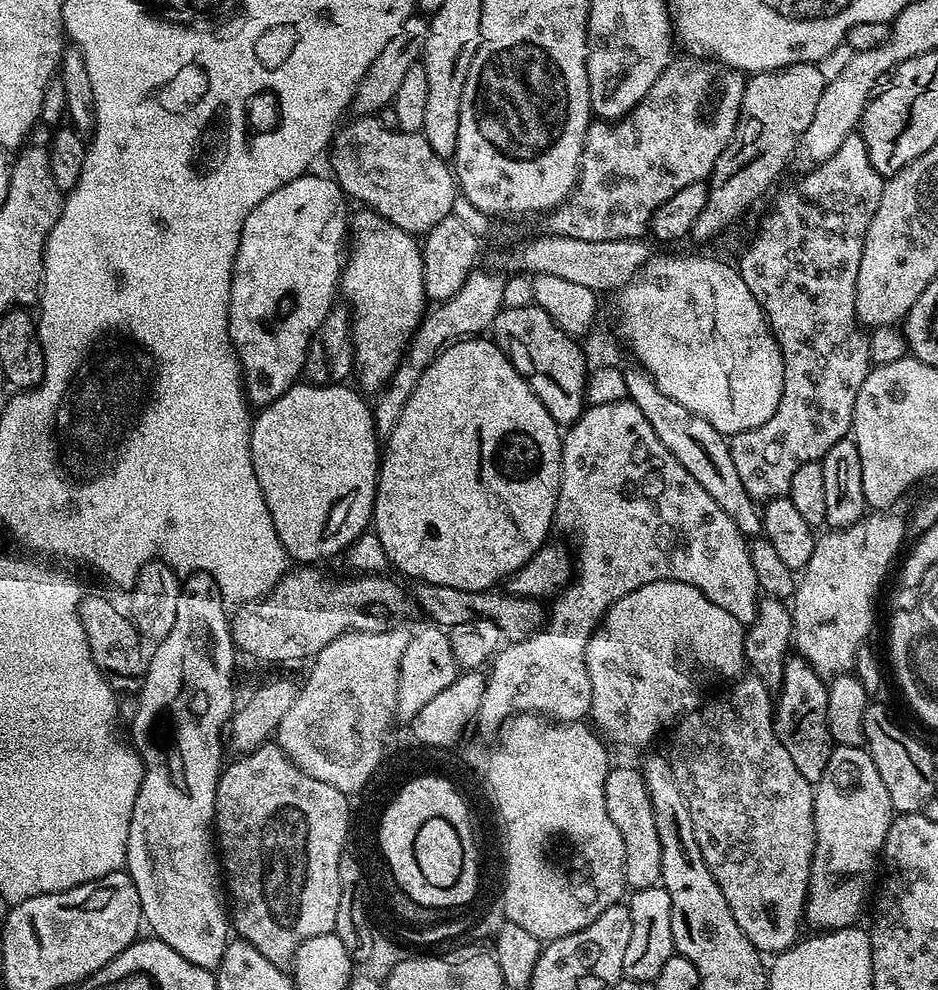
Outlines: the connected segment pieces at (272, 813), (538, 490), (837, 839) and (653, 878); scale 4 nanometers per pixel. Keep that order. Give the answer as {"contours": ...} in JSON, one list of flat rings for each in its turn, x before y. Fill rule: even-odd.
{"contours":[[[275,742,263,744,252,752,246,752,235,757,236,761,229,763,221,771,220,781,216,787,216,819,214,821,214,836,218,841,218,855,222,865,223,875,226,877,226,892,230,897,230,924,235,935,244,940,262,958,266,958,271,964,281,966,291,965,296,956,298,946,310,938,318,938,327,932,335,932,338,911,336,906,337,880,336,880,336,856,344,836,345,806,341,796,334,792,331,786,313,783,307,776,298,773,298,766,280,749]],[[469,338,457,340,443,348,436,360,429,366,422,378,418,378,418,386,410,394,402,414,398,414,398,422,394,430,386,437,380,457,380,476,376,480,376,501,372,507,370,521,374,533,381,540,382,549,388,556,389,565,400,572,405,572,416,582,450,586,463,592,483,592,497,587,499,582,507,581,525,562,544,547,549,539,548,531,554,528,556,518,556,499,560,493,560,441,561,425,542,406,542,402,534,394,525,376,506,358,506,354,491,338]],[[833,747,830,754,830,762,826,762,826,770,822,778,814,785,814,822,816,823,816,853,812,855,812,869,808,879,808,902,804,905,804,914,807,923,813,924,816,930,831,930,833,928,850,928,857,923,856,920,864,912,864,907,869,907,870,897,874,892,874,885,878,880,878,857,884,850,884,839,892,825,894,809,890,802,890,794,886,794,886,785,882,782,882,777,878,774,878,766,870,758,870,754,863,747,842,748]],[[609,767,606,786,604,787,604,797,606,798,606,810,610,814,610,822,618,826,622,834,622,842,626,846,624,855,624,882,629,889,654,888,660,884,660,867,662,866,662,850,658,842,658,826,654,822,654,810,650,802,650,794,646,790,643,771,636,768,616,768]]]}

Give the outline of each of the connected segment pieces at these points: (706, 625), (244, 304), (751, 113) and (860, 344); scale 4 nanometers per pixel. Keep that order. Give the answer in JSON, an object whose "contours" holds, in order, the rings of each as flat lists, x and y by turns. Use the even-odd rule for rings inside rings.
{"contours":[[[659,580,658,582,650,582,630,594,626,594,618,602,614,602,612,609,604,615,604,619,600,621,599,629,596,635,593,636,590,645,593,653,600,652,600,672,598,668,598,674,593,674,590,678,590,686,592,687,591,723,595,725,597,729,604,728,605,733,603,732,603,735,607,737,609,741,612,739,614,743,621,744,624,748,646,747,667,724,673,723,672,725,675,725,677,723,675,720,678,719,679,716,684,716,687,712,692,712,699,706,700,695,703,694,704,687,706,687,707,684,716,684,719,680,728,680,727,682,735,681,737,677,745,671,745,631,745,625,740,624,738,618,734,618,734,614,722,610,722,606,714,606,714,602,710,602,710,598,706,598,706,594,702,594,697,588,689,584,674,582,673,580]],[[312,175,294,178,274,190,270,198,262,198,242,222,230,282,228,333,240,360,244,395,252,406,274,402,301,379,312,335,338,300,340,276,346,263,346,245,350,240,350,211,344,205,345,194,335,179]],[[791,64,773,72,757,72,747,77,736,129,726,150,722,150,718,162,712,167,712,175,707,181,706,206,702,206,698,222,694,222,691,239,712,240,722,235,735,220,742,219,748,207,783,174,788,159,801,147,810,122,814,122,814,110,818,110,818,98,822,98,825,83,816,64]],[[859,134,848,136,833,156,811,170,773,202,748,253,738,263,742,282,746,282,750,294,754,294,764,311,784,355,784,389,778,410,762,426,736,433,729,443,742,486,756,502,787,496,790,478,794,478,798,466,811,460,823,461,830,446,851,433,854,402,858,402,858,390,862,390,862,382,866,382,873,367,869,333,856,319,856,287,866,230,870,230,870,218,874,218,874,210,882,202,886,180,874,170,866,142]]]}

